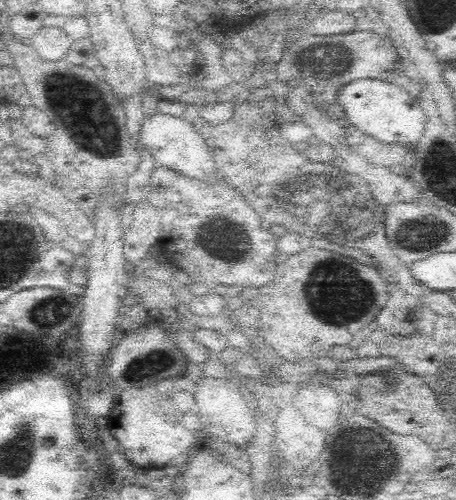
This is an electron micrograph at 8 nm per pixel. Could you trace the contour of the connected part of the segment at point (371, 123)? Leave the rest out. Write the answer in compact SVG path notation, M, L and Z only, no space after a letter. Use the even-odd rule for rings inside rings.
M356 80L344 85L338 93L336 109L346 125L360 128L362 134L368 134L380 142L414 144L426 130L427 116L418 100L412 98L406 89L382 80Z

